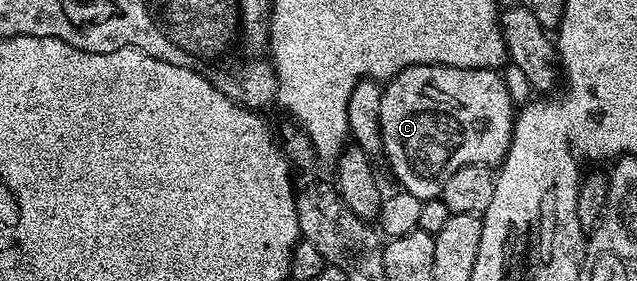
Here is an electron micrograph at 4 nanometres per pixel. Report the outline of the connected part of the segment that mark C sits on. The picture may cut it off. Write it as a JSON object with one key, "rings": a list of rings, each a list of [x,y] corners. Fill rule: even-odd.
{"rings":[[[415,65],[403,69],[394,75],[392,79],[384,84],[382,90],[382,104],[379,110],[379,125],[381,126],[381,150],[383,158],[389,162],[393,175],[398,179],[400,190],[414,194],[415,197],[424,201],[426,199],[438,198],[451,173],[463,169],[472,163],[482,165],[500,165],[509,152],[509,142],[513,139],[513,120],[515,118],[515,106],[513,99],[509,96],[509,87],[497,76],[498,72],[492,67],[444,67],[443,65]]]}

